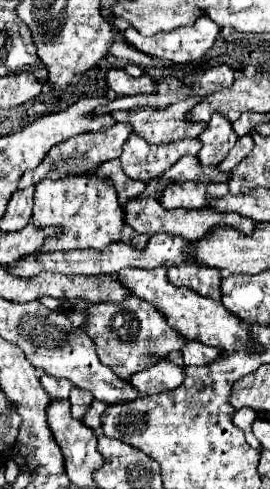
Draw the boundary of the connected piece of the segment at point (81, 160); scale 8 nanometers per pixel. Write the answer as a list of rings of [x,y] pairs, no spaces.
[[[119,122],[113,128],[103,128],[95,134],[83,134],[83,136],[77,136],[77,138],[69,138],[69,140],[53,146],[37,168],[27,170],[23,174],[23,178],[19,180],[19,188],[35,186],[35,184],[39,184],[41,178],[59,178],[59,176],[67,176],[67,174],[79,174],[79,172],[95,170],[99,164],[121,156],[121,146],[129,138],[129,134],[131,134],[131,124],[121,124]]]

